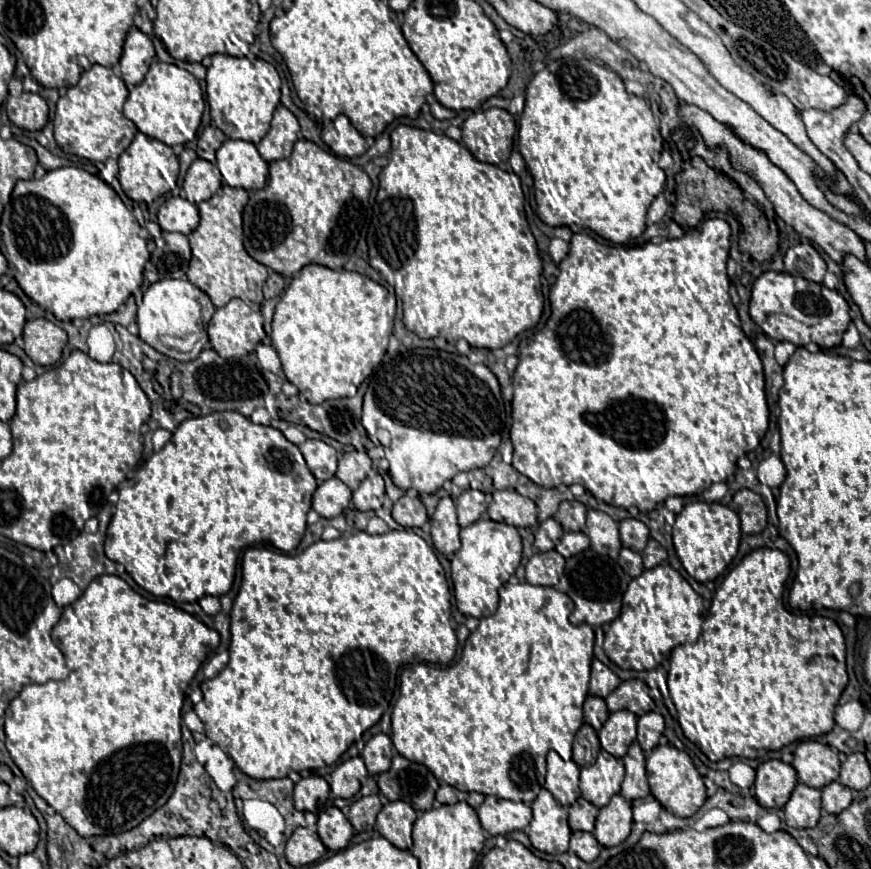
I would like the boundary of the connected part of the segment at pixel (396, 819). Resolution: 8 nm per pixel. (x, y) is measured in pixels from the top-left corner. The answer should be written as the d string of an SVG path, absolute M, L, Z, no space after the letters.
M403 800L389 802L377 814L377 832L383 838L387 838L393 846L407 850L411 844L411 826L415 818L417 814L407 802Z

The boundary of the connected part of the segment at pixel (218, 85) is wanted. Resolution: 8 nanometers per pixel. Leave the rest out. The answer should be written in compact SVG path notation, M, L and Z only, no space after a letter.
M215 54L207 70L207 90L213 124L229 138L259 144L269 132L271 116L280 104L281 79L274 66L260 58L251 60Z

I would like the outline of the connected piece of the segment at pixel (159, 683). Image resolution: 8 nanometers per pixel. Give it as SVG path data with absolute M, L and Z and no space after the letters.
M103 574L95 578L87 590L67 608L63 608L61 620L55 624L51 638L55 640L55 646L65 654L69 676L63 680L53 680L51 676L45 682L29 682L7 706L5 710L5 746L17 764L17 768L23 772L23 776L29 780L31 788L57 812L63 816L63 820L77 830L79 836L91 838L91 836L107 836L107 834L119 834L127 832L135 826L139 826L151 812L159 810L169 798L175 788L175 780L179 776L179 764L183 756L181 746L181 706L185 698L185 690L189 682L193 680L199 666L205 662L205 658L219 646L219 634L211 628L207 628L203 622L187 614L185 610L165 604L147 600L141 594L137 594L123 578L113 574Z

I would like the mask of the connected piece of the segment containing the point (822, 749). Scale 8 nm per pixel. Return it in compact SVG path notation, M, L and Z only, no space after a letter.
M803 740L795 750L793 768L797 770L799 782L821 790L839 778L839 756L827 744Z

